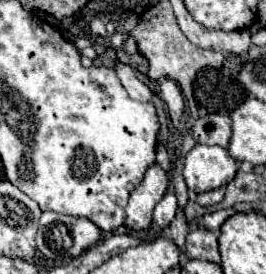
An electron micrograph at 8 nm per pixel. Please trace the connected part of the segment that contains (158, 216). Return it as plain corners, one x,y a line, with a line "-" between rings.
167,193
157,205
155,205
155,215
153,215
153,223
159,227
169,227
169,223
175,219
175,211
177,211
177,197
173,193

